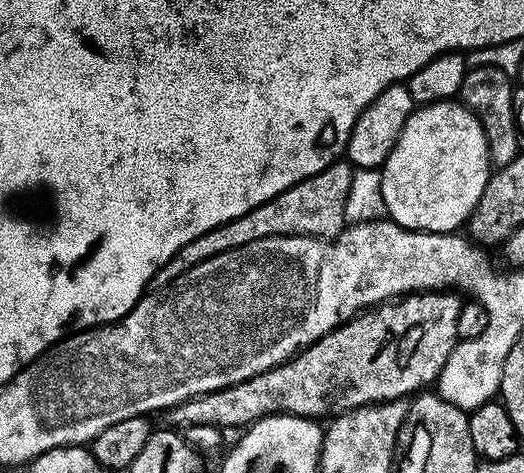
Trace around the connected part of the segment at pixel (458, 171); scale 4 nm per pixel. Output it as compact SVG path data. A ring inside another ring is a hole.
M456 99L413 108L410 119L406 119L406 127L402 127L402 135L398 135L394 151L390 151L379 172L387 216L397 225L403 229L421 229L423 233L459 230L476 210L490 176L484 128L478 123L475 113Z

